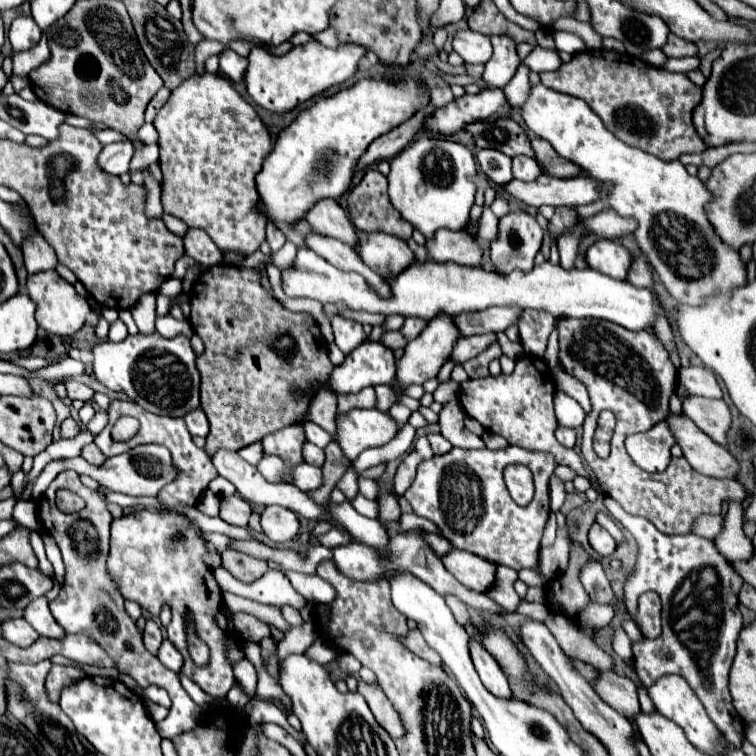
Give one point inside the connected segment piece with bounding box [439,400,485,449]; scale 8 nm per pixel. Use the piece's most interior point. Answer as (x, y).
(451, 417)

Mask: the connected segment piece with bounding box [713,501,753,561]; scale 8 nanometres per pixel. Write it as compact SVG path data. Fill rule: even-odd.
M730 501L728 506L727 515L723 519L723 529L717 537L713 537L713 545L727 561L747 559L753 545L745 537L743 527L741 527L743 525L742 504L737 501Z

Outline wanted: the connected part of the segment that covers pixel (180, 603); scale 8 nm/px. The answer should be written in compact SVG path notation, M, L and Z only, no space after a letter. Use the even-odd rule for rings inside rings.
M139 509L113 521L107 573L115 581L123 599L135 601L141 607L147 607L147 611L161 611L163 603L171 605L173 619L167 633L185 657L181 673L199 683L199 687L213 699L221 699L233 685L233 671L231 665L227 665L227 657L223 657L223 649L219 649L219 641L223 641L225 631L215 625L221 589L213 577L213 571L201 561L203 553L205 545L201 541L201 533L187 519L173 513ZM191 613L199 613L199 639L211 647L211 661L203 667L195 665L187 651L189 641L185 623L191 621Z

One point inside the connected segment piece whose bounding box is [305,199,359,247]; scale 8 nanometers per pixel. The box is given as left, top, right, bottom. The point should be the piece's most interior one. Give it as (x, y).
(325, 216)

